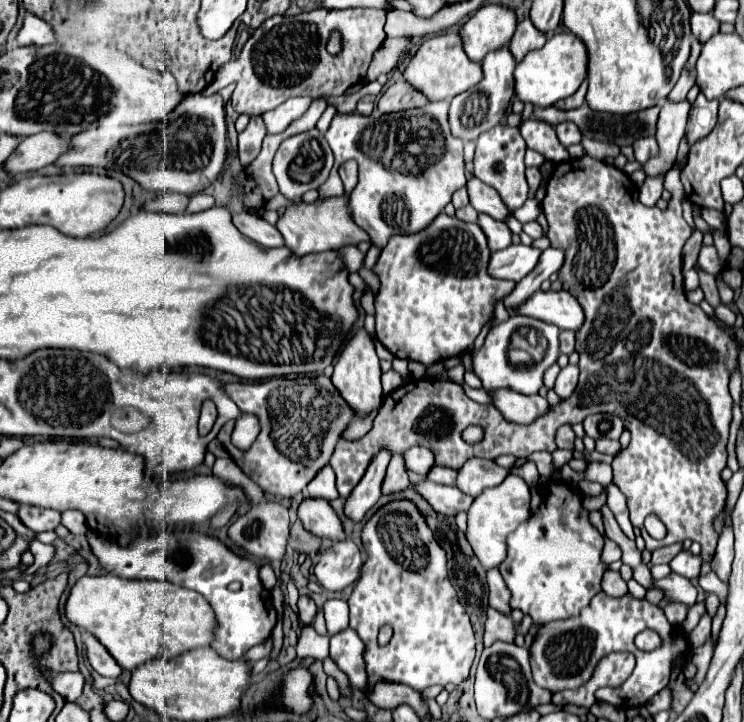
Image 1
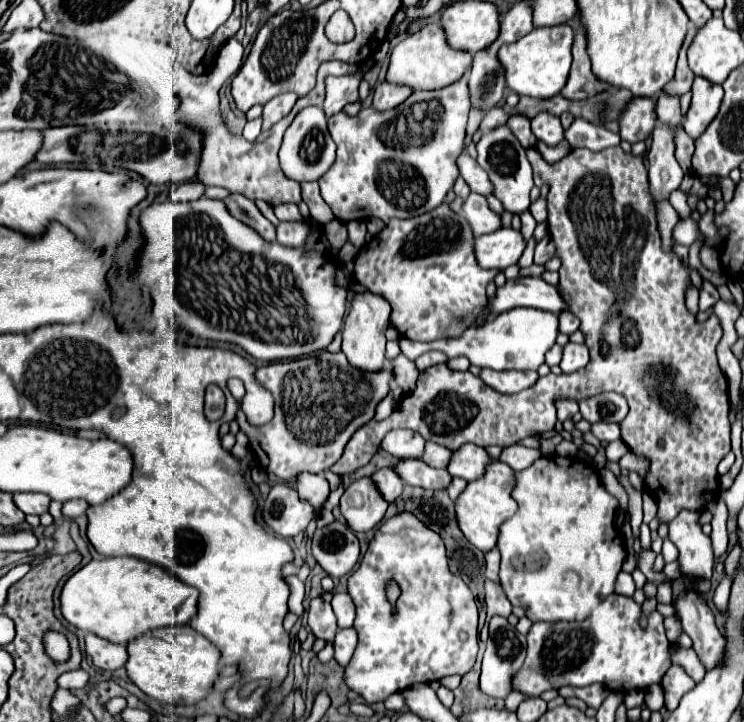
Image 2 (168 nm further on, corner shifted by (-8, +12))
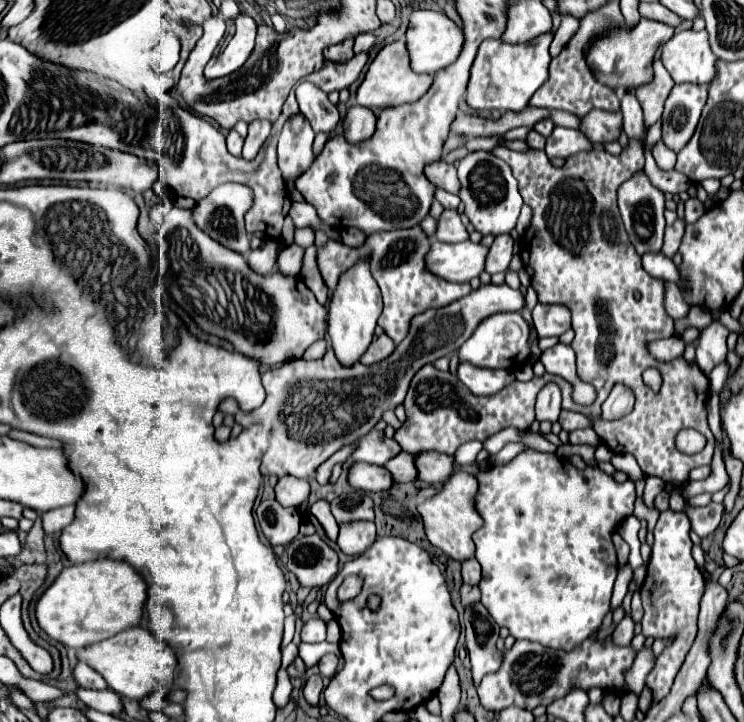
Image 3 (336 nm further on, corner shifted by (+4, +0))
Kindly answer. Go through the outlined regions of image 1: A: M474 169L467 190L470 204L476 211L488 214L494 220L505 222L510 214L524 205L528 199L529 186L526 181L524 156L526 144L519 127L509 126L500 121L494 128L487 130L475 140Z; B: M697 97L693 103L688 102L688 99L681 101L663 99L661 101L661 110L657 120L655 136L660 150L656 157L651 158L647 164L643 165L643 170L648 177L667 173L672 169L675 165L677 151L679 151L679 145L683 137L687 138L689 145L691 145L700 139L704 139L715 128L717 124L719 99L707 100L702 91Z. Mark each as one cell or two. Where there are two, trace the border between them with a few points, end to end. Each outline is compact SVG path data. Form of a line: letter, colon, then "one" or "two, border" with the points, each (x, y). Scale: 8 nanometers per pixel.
A: two, border (474, 177), (490, 185), (511, 212)
B: two, border (691, 103), (684, 128), (685, 136)

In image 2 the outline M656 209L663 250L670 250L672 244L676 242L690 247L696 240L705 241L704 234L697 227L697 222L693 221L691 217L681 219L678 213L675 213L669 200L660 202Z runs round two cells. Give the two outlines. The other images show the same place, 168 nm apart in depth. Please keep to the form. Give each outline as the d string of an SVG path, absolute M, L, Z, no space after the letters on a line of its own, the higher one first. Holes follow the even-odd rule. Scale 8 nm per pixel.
M664 200L658 204L657 221L658 229L661 236L661 248L663 250L670 250L675 242L672 240L672 228L676 222L681 221L678 213L675 213L673 207L670 205L669 200Z
M689 217L676 222L672 228L672 240L677 244L690 247L696 240L705 241L705 237L697 227L697 222Z

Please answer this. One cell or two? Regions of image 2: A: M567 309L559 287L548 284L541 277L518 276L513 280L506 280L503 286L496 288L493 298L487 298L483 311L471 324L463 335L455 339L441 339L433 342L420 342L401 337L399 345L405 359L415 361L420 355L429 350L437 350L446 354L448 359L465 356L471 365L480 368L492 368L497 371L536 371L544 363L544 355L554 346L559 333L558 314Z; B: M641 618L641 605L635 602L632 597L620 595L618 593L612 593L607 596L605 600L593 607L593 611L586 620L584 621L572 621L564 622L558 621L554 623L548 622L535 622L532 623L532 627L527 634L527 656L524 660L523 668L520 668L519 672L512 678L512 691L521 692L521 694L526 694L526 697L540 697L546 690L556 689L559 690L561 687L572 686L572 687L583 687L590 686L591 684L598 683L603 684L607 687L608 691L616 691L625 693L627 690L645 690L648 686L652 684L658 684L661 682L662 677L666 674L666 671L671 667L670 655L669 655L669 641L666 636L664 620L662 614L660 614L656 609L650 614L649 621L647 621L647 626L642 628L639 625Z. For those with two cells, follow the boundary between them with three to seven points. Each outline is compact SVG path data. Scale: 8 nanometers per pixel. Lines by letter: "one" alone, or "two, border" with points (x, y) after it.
A: two, border (557, 314), (536, 307), (512, 307), (476, 327), (471, 327)
B: one

